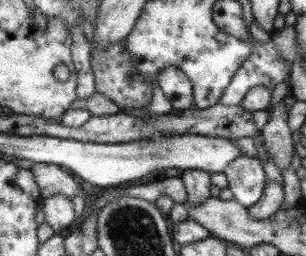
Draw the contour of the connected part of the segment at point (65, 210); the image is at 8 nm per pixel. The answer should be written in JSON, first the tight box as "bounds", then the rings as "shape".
{"bounds":[43,193,74,235],"shape":[[[52,193],[43,201],[44,222],[54,234],[62,235],[74,221],[73,203],[60,193]]]}

